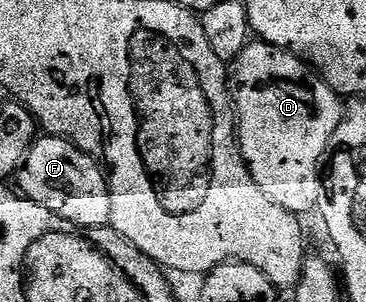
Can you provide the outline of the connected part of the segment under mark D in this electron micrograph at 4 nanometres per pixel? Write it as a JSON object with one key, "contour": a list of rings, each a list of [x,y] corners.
{"contour":[[[261,42],[247,44],[238,59],[233,61],[232,84],[236,89],[238,147],[242,149],[242,158],[246,161],[254,184],[260,186],[260,190],[264,190],[264,194],[268,194],[276,206],[284,206],[284,210],[295,214],[313,213],[322,189],[320,169],[326,147],[344,119],[343,97],[332,91],[305,60],[285,48]]]}

